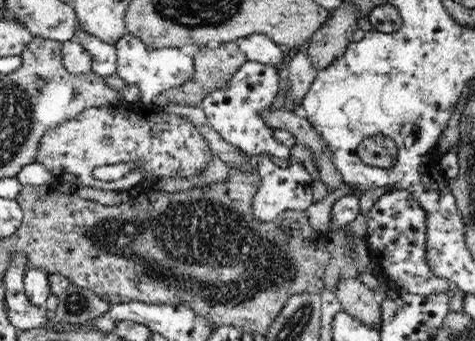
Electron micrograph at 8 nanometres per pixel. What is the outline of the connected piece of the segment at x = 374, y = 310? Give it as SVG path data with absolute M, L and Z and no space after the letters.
M339 278L336 285L336 298L342 309L362 325L382 325L381 297L368 288L359 278Z

